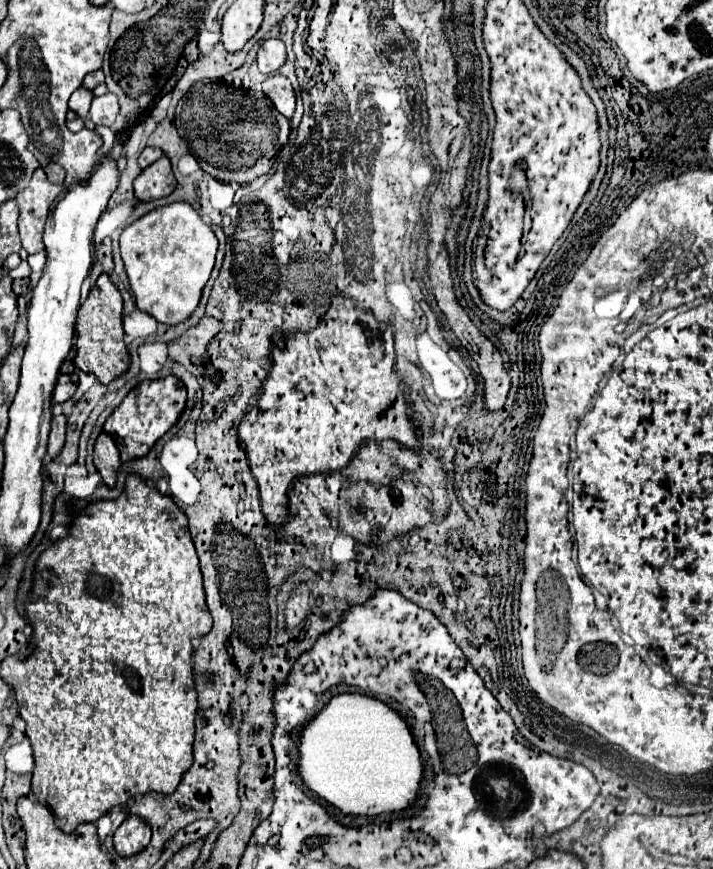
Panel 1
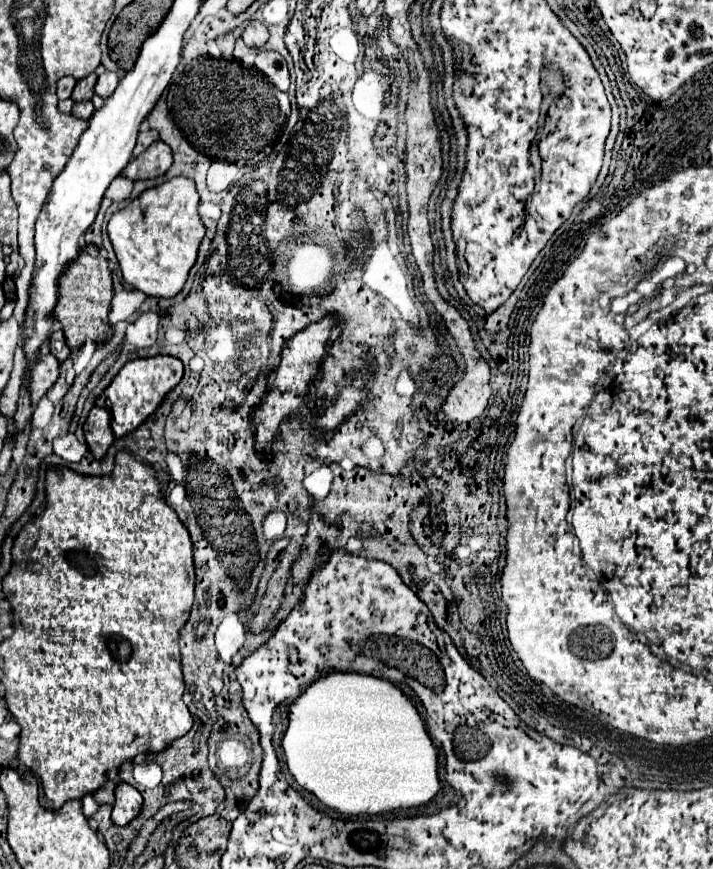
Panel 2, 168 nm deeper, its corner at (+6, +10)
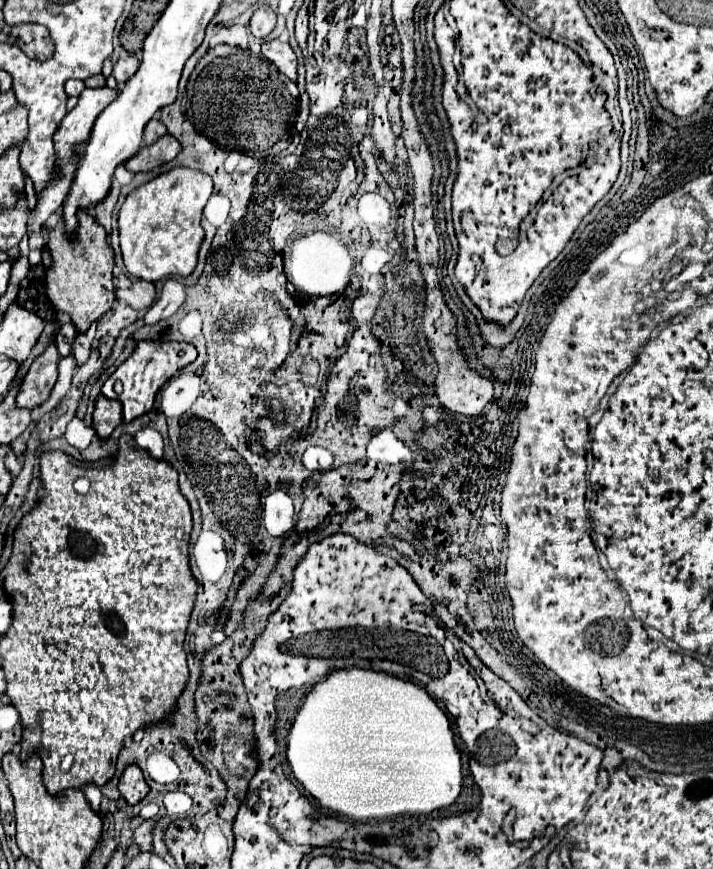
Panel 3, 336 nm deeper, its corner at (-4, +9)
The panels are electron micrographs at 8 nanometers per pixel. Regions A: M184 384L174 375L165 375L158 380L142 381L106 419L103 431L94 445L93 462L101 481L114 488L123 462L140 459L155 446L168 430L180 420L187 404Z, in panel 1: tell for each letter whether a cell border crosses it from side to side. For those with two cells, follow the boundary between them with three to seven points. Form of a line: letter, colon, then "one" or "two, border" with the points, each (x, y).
A: two, border (103, 432), (113, 441), (122, 463)

